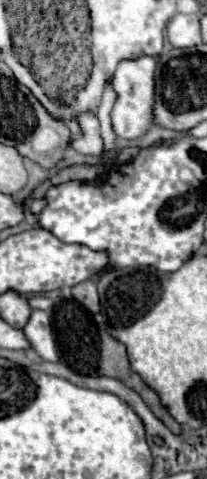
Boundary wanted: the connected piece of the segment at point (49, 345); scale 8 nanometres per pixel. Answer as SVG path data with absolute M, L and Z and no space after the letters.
M34 309L28 323L26 323L26 327L24 327L24 335L28 337L30 345L38 351L38 355L42 359L46 359L46 361L56 361L58 359L48 311Z

